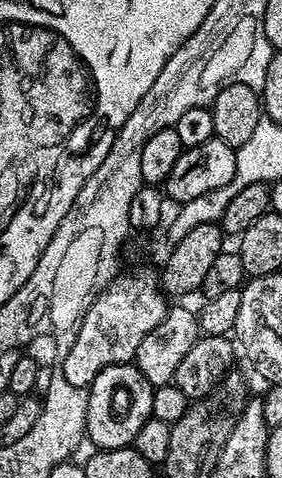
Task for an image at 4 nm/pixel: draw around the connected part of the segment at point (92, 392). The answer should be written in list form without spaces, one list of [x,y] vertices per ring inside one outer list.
[[[133,362],[111,364],[95,376],[95,380],[87,387],[87,416],[85,417],[85,433],[88,441],[94,442],[97,450],[118,450],[124,446],[132,447],[135,436],[139,436],[139,428],[152,415],[151,400],[155,387],[139,372]]]

